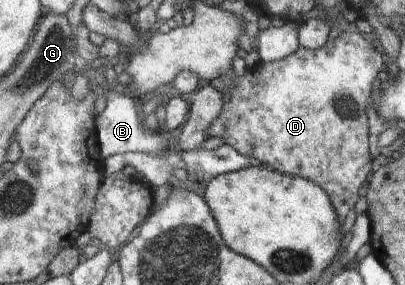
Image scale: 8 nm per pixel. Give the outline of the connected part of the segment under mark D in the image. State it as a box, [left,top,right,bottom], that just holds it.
[208,30,385,225]

